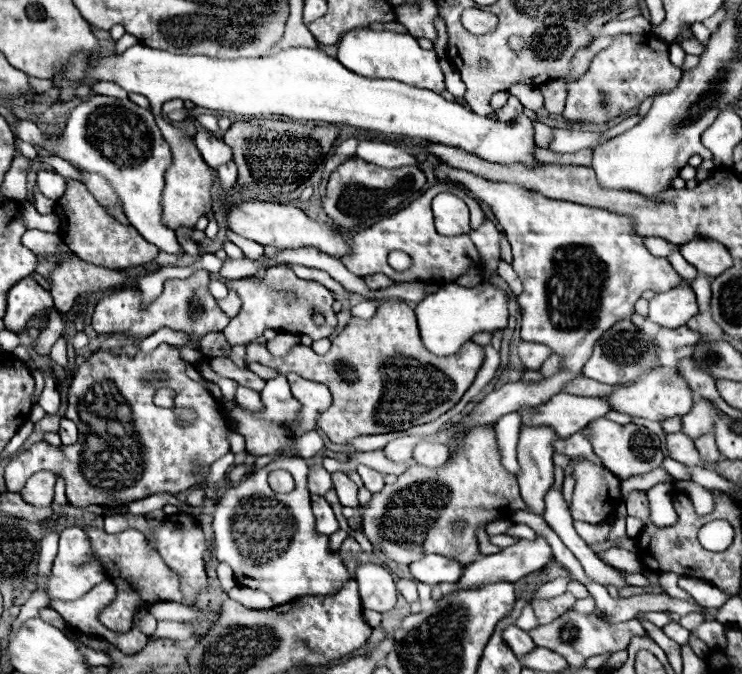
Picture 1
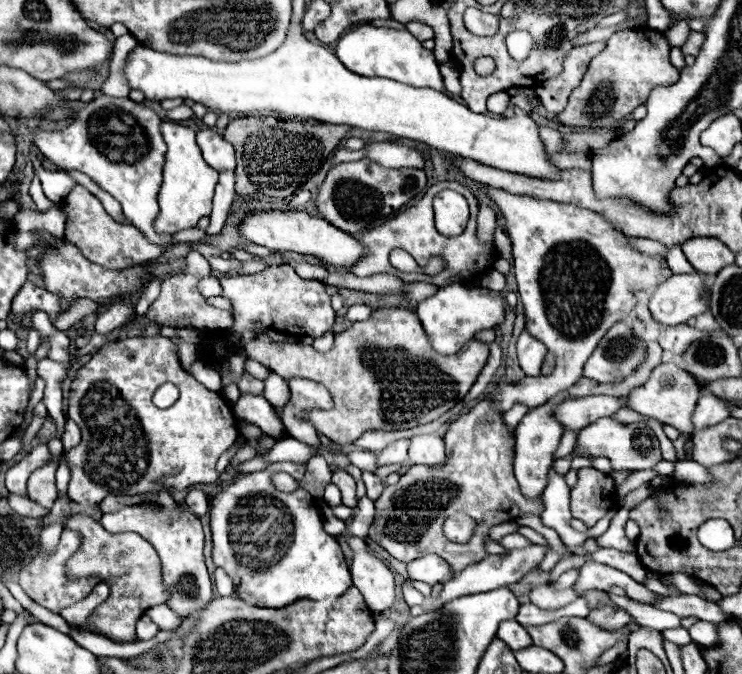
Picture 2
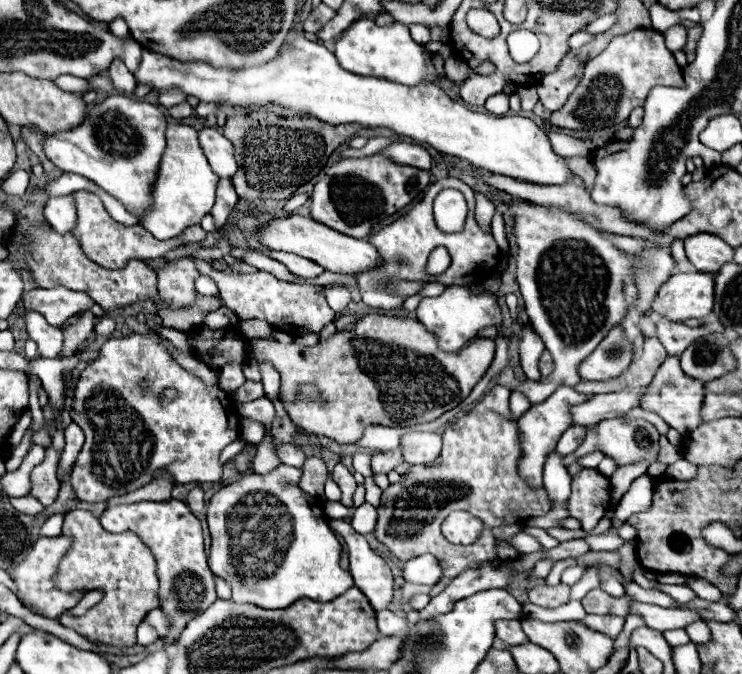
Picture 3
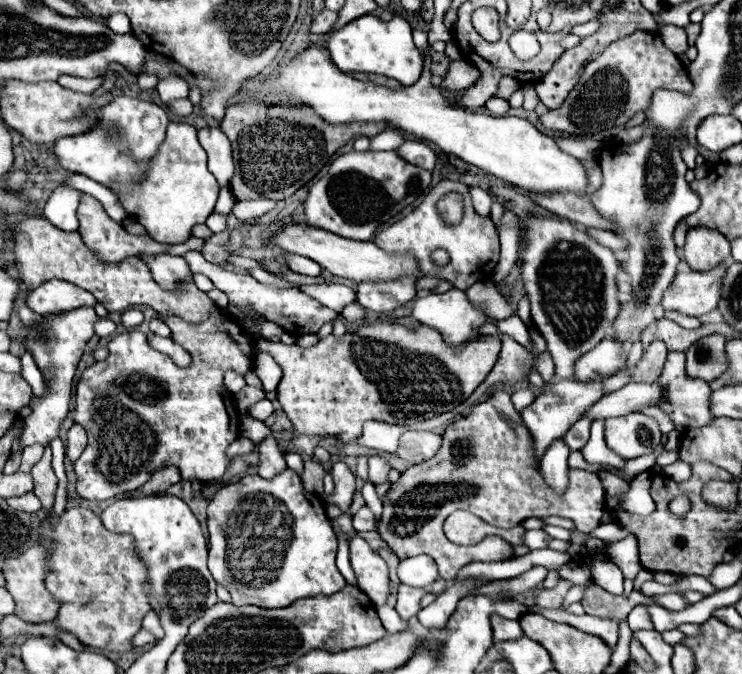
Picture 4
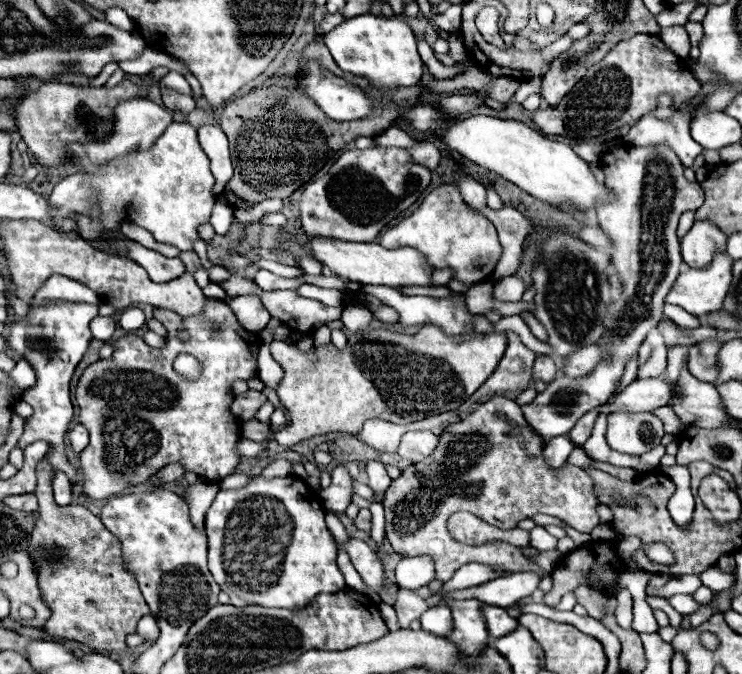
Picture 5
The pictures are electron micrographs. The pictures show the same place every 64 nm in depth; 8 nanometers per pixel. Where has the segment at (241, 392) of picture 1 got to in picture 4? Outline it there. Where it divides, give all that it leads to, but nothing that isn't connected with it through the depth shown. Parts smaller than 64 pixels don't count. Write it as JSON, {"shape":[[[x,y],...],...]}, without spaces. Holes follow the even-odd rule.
{"shape":[[[262,400],[262,402],[254,404],[254,408],[250,408],[250,416],[256,420],[266,420],[272,414],[274,414],[274,408],[272,408],[270,400]]]}

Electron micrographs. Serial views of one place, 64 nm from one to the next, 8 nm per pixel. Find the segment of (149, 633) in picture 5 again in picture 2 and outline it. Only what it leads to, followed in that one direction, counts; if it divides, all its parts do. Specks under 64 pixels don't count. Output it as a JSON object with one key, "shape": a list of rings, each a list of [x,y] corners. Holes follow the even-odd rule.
{"shape":[[[166,604],[162,606],[154,606],[150,610],[146,610],[146,616],[150,616],[150,620],[160,628],[160,630],[176,630],[180,626],[180,620],[174,612],[170,612],[170,608]]]}

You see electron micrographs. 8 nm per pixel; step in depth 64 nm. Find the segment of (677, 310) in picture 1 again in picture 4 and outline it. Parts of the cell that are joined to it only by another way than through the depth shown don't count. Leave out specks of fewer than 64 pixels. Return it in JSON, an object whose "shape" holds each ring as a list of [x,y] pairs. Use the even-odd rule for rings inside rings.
{"shape":[[[718,264],[708,272],[694,270],[694,274],[678,274],[674,278],[674,284],[670,284],[670,288],[666,290],[662,306],[678,310],[686,316],[700,318],[718,308],[724,276],[726,264]]]}

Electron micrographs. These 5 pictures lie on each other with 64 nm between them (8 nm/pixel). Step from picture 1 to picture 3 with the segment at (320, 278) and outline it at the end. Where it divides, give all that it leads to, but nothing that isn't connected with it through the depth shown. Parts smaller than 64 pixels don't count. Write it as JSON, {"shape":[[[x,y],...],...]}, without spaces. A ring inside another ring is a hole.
{"shape":[[[268,252],[268,256],[270,258],[274,258],[274,260],[278,260],[278,262],[282,262],[282,264],[286,264],[294,274],[298,274],[298,276],[304,276],[304,278],[316,278],[316,276],[320,276],[324,270],[318,266],[318,264],[314,264],[312,260],[306,260],[306,258],[300,258],[300,256],[294,256],[294,254],[284,254],[284,252]]]}

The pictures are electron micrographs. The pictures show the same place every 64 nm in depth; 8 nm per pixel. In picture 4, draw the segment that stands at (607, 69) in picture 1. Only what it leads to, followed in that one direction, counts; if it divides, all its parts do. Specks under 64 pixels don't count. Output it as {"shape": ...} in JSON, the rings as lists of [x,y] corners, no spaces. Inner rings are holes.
{"shape":[[[634,32],[632,36],[616,40],[600,58],[586,64],[580,82],[568,94],[564,104],[558,110],[542,114],[540,122],[548,130],[560,130],[572,136],[598,134],[608,128],[624,126],[638,112],[646,112],[650,108],[650,98],[658,88],[688,94],[694,84],[690,82],[684,64],[662,44],[658,34]]]}

